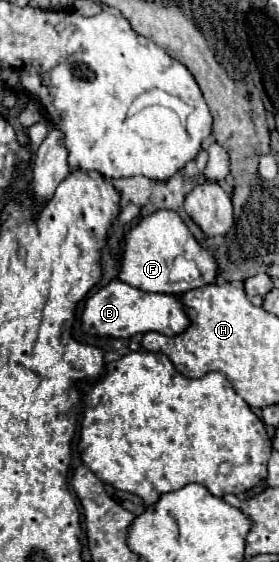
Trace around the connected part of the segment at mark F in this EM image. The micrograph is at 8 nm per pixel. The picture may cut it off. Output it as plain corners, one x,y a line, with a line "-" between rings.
159,209
143,217
135,227
131,227
125,233
123,241
119,243
117,255
119,255
119,281
129,283
141,291
181,295
189,289
217,281
219,275
213,255
195,241
195,237
189,233
187,225
175,211
165,209

